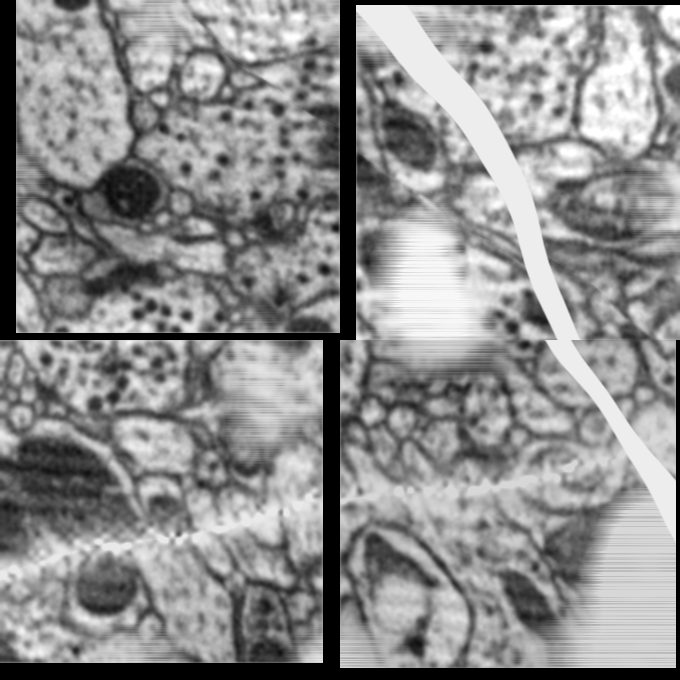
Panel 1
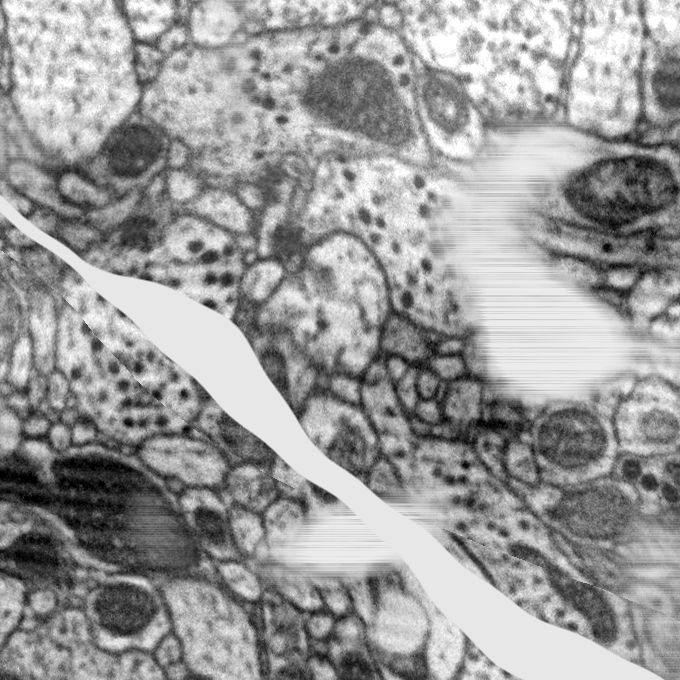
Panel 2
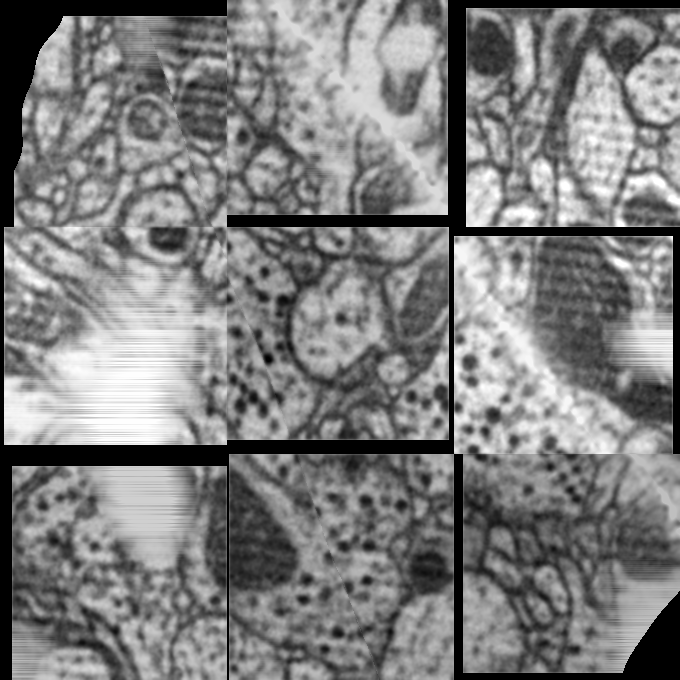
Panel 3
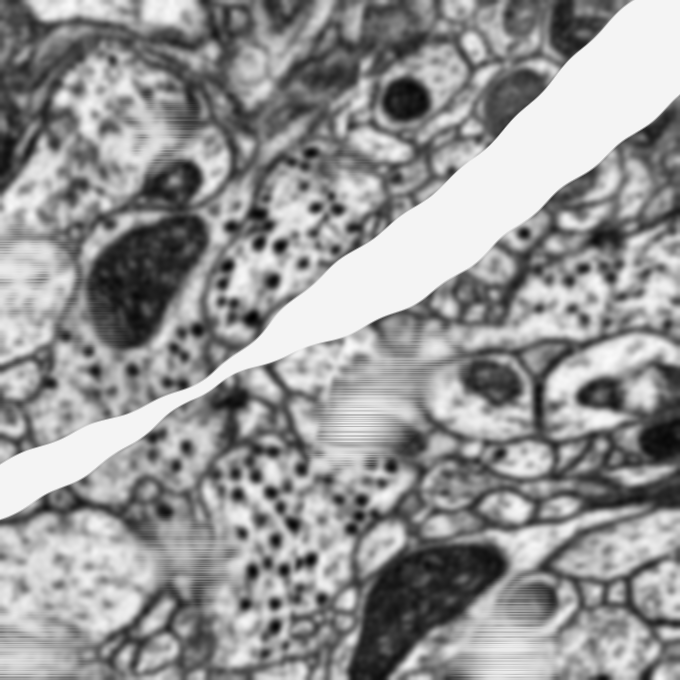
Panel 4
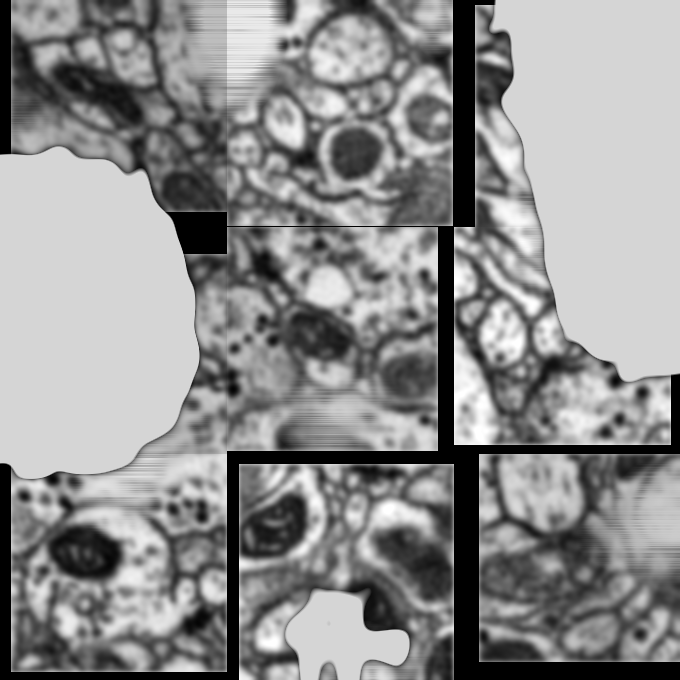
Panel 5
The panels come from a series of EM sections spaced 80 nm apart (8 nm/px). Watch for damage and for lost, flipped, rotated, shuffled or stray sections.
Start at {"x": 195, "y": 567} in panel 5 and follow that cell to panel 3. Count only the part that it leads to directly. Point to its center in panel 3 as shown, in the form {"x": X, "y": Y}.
{"x": 306, "y": 265}

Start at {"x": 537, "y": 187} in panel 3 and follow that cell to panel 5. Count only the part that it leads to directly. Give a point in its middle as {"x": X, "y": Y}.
{"x": 91, "y": 113}

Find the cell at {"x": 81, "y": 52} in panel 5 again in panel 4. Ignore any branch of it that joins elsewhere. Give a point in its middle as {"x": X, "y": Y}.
{"x": 504, "y": 508}

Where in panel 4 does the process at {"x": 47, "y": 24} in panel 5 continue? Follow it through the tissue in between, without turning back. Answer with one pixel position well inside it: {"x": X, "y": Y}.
{"x": 386, "y": 539}

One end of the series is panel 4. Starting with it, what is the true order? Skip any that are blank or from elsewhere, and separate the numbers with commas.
4, 3, 2, 1, 5

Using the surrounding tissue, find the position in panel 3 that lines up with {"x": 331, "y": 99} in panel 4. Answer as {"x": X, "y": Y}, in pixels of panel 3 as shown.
{"x": 124, "y": 293}

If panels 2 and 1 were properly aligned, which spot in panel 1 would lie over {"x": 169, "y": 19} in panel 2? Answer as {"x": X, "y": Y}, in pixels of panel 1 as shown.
{"x": 162, "y": 70}

